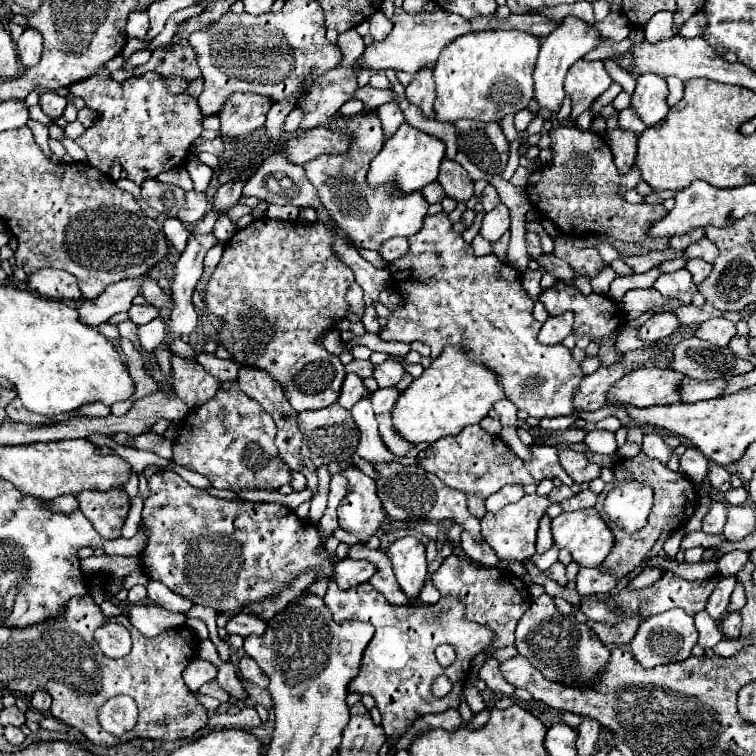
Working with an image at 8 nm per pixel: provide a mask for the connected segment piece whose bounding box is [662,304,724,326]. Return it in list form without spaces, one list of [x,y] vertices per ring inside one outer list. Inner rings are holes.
[[[706,304],[704,308],[696,308],[696,306],[670,308],[670,306],[666,306],[666,308],[662,308],[662,310],[672,310],[678,318],[682,318],[680,322],[682,322],[684,326],[698,326],[698,324],[702,324],[702,322],[708,320],[708,318],[720,318],[720,316],[724,316],[724,312],[712,308],[710,304]]]

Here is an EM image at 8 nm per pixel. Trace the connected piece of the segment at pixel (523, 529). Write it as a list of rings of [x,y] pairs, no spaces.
[[[526,494],[522,496],[516,504],[508,504],[504,506],[500,512],[492,514],[492,516],[484,516],[482,518],[482,536],[484,540],[492,546],[492,550],[498,554],[498,558],[502,560],[526,560],[532,554],[536,554],[536,530],[538,530],[538,520],[544,516],[546,508],[550,506],[550,498],[548,496],[538,496],[538,494]]]

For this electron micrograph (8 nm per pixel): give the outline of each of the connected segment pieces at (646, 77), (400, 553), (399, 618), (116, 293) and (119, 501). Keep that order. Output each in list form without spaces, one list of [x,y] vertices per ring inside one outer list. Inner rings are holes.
[[[642,74],[636,78],[636,90],[632,94],[632,108],[646,126],[658,124],[668,114],[668,86],[666,80],[656,74]]]
[[[406,536],[392,542],[384,554],[392,562],[394,574],[404,594],[408,598],[416,598],[428,574],[426,572],[426,546],[418,538]]]
[[[334,580],[324,596],[326,606],[332,610],[336,622],[344,620],[364,620],[374,624],[376,634],[364,650],[360,674],[350,684],[350,692],[370,694],[376,700],[376,708],[382,714],[382,728],[388,736],[390,748],[402,738],[402,734],[412,726],[412,722],[424,714],[438,714],[450,708],[458,710],[464,700],[464,682],[468,678],[472,658],[482,652],[494,640],[494,634],[480,624],[472,624],[464,618],[464,604],[458,598],[440,598],[436,606],[394,606],[390,604],[372,584],[364,582],[350,590],[340,590]],[[438,644],[452,644],[456,648],[456,662],[448,668],[442,668],[436,662],[434,650]],[[446,674],[454,688],[446,698],[434,698],[430,692],[432,682]],[[462,676],[462,686],[460,686]]]
[[[146,276],[134,278],[134,280],[120,280],[116,284],[110,284],[100,298],[82,298],[76,304],[76,310],[80,314],[80,322],[88,326],[98,326],[108,322],[114,314],[126,312],[132,306],[132,298],[138,294],[140,282]]]
[[[124,488],[108,492],[80,492],[76,494],[82,514],[100,530],[102,538],[116,540],[122,536],[122,526],[130,510],[130,498]]]

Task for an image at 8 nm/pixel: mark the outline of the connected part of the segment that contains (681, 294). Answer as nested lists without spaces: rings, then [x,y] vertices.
[[[676,270],[672,274],[662,274],[656,282],[654,288],[670,298],[678,298],[682,302],[692,302],[692,296],[696,294],[696,284],[692,282],[692,276],[688,274],[688,270]]]

